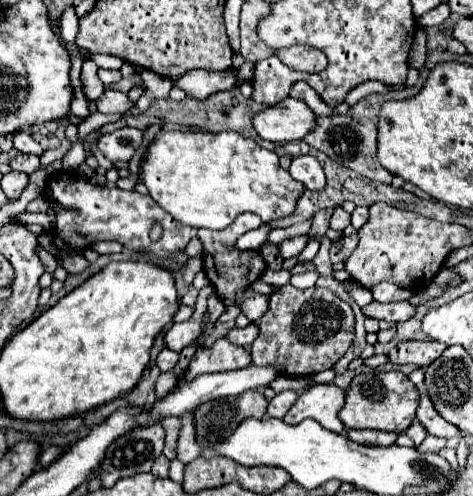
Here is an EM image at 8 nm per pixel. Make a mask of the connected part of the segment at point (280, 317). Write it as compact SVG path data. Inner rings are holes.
M291 284L281 286L269 298L269 310L259 320L259 336L251 344L255 366L277 364L287 376L313 376L327 368L347 352L355 336L355 314L347 302L327 288L297 290Z

